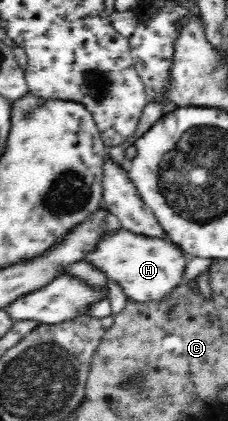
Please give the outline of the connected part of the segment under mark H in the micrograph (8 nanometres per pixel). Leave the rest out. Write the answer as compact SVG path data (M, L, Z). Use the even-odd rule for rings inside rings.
M126 229L107 232L98 249L86 260L114 279L129 298L138 303L162 302L183 285L189 256L169 238L137 234Z

